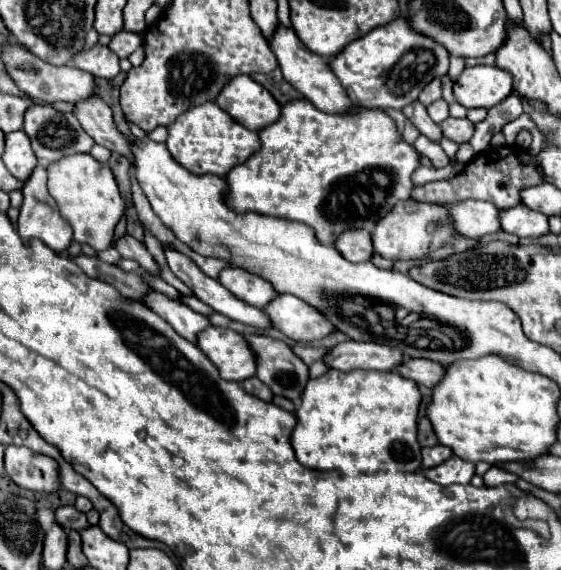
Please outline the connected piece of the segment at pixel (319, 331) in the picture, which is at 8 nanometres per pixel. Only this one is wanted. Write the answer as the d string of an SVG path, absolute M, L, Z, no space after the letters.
M278 295L274 299L274 303L270 303L268 307L264 307L264 311L270 315L270 321L276 329L280 329L284 335L288 335L294 341L316 341L316 339L324 339L330 333L334 333L334 325L330 323L330 319L326 319L316 307L310 307L306 301L298 299L296 295Z

